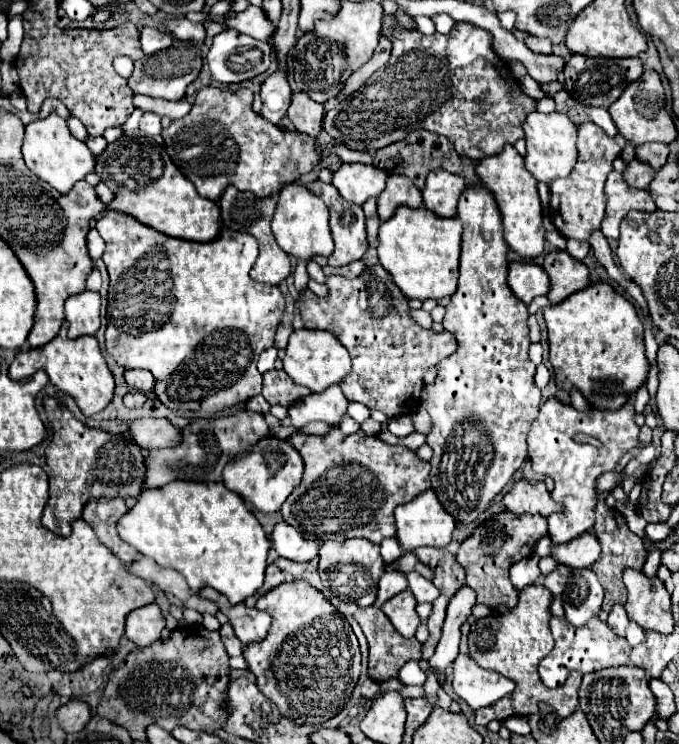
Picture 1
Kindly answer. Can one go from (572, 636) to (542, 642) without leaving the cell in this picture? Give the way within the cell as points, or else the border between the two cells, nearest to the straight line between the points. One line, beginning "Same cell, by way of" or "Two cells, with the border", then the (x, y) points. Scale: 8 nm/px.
Two cells, with the border (552, 616), (549, 625), (554, 638), (554, 647), (538, 666), (538, 672), (543, 682)

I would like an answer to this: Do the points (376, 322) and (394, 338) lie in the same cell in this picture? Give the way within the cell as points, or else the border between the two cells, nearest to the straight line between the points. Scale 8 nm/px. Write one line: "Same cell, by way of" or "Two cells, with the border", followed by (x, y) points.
Same cell, by way of (395, 322)

